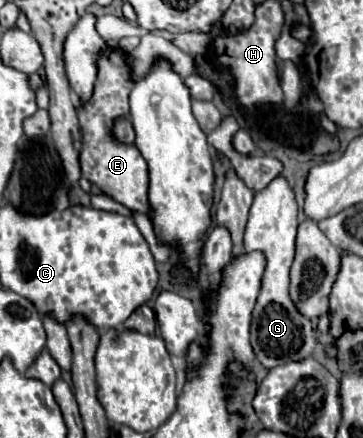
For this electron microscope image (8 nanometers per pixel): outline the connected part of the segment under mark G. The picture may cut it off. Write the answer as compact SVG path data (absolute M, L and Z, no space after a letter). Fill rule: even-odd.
M285 177L273 179L265 189L255 193L253 205L249 209L249 221L245 227L243 247L245 251L259 249L265 253L267 267L261 283L261 293L255 303L253 323L251 323L251 345L257 361L271 369L287 361L299 361L313 355L317 347L317 331L313 323L303 317L289 299L289 267L295 255L295 235L297 235L297 201L293 189Z

